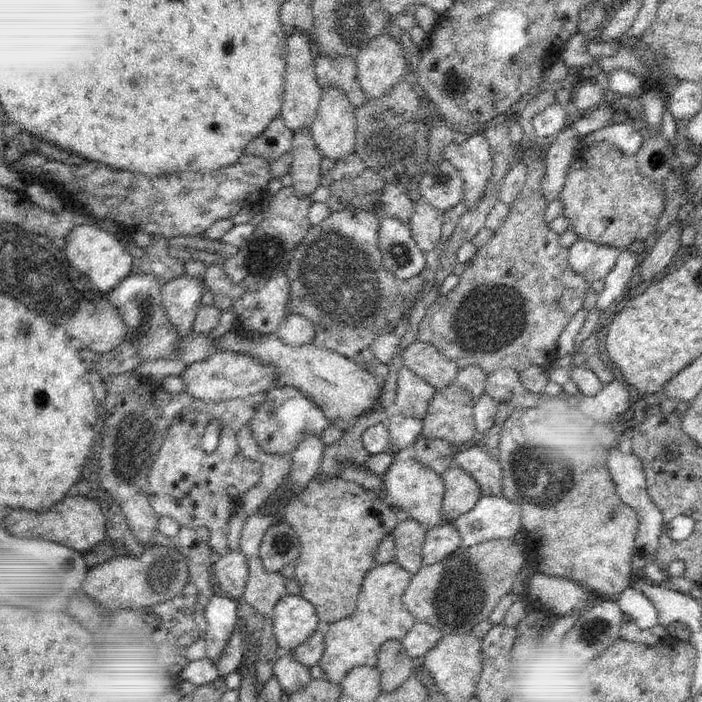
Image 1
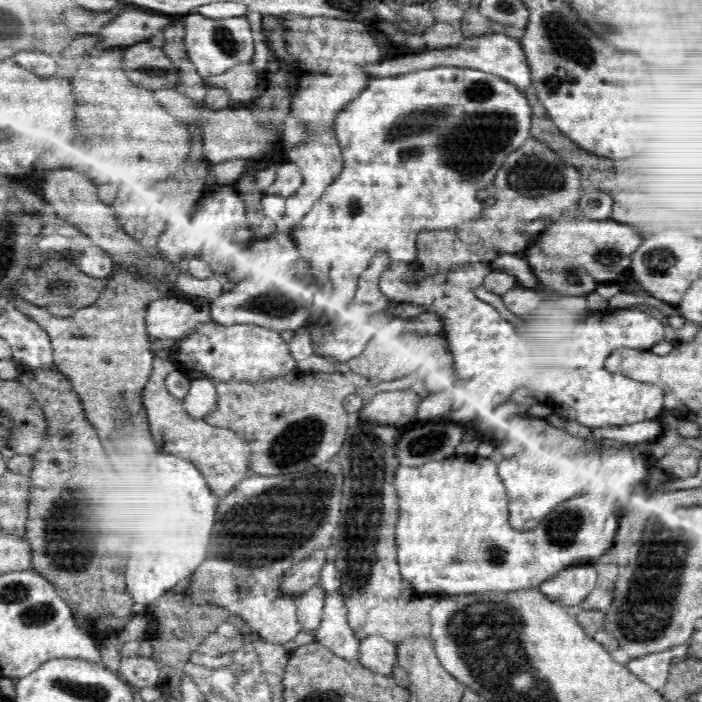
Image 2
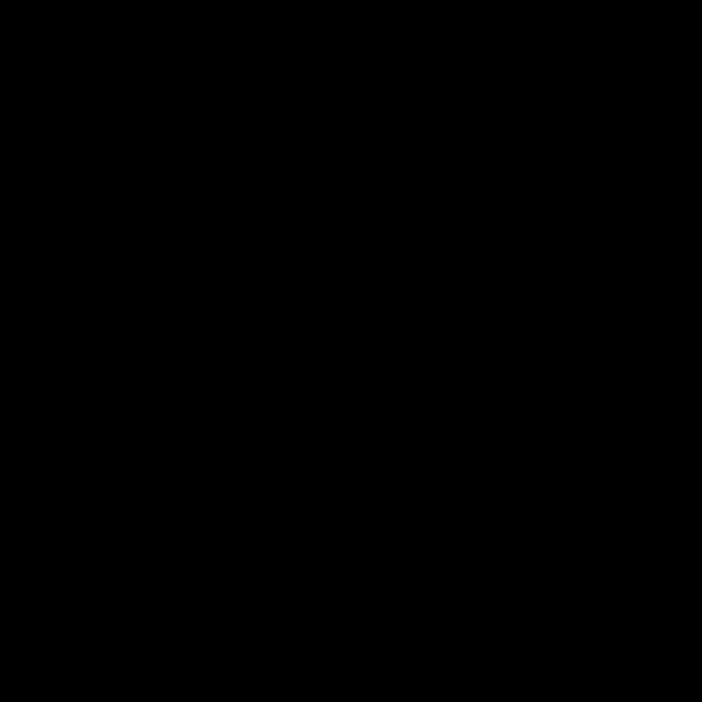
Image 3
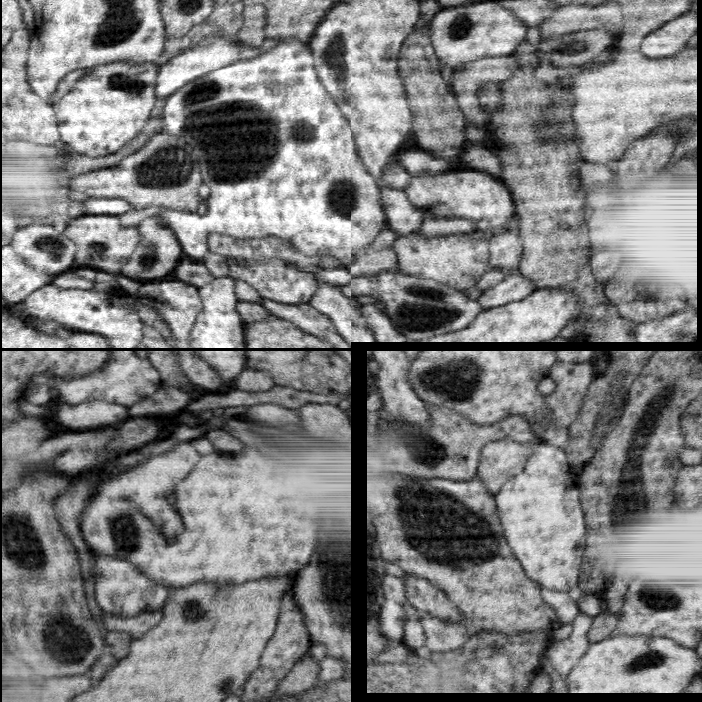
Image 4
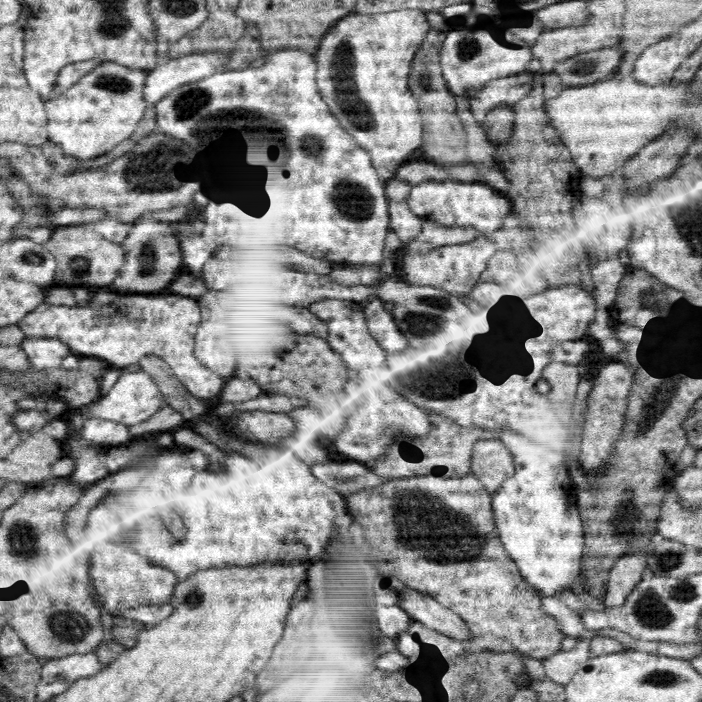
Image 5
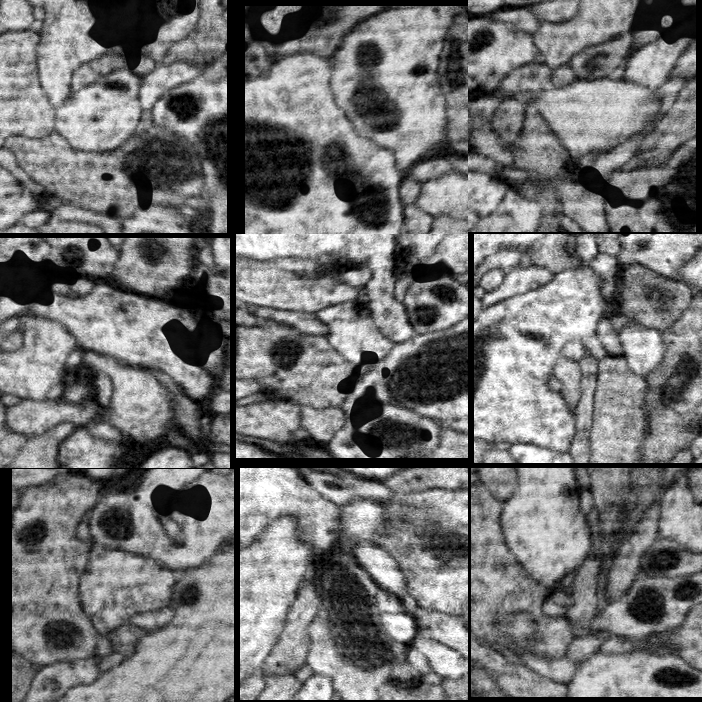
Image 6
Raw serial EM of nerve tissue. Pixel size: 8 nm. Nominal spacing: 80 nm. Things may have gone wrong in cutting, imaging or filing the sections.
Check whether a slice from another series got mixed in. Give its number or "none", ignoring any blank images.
1

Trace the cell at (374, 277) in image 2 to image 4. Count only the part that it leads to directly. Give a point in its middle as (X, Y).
(348, 314)

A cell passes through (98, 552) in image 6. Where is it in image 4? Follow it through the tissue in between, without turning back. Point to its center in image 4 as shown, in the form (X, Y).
(119, 588)

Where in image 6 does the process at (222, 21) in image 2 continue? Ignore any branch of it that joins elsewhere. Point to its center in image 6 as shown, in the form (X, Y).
(484, 50)

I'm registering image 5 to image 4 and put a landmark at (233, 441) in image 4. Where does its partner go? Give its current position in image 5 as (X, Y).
(222, 453)

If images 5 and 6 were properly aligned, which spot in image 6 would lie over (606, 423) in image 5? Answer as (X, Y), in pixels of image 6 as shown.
(615, 420)

